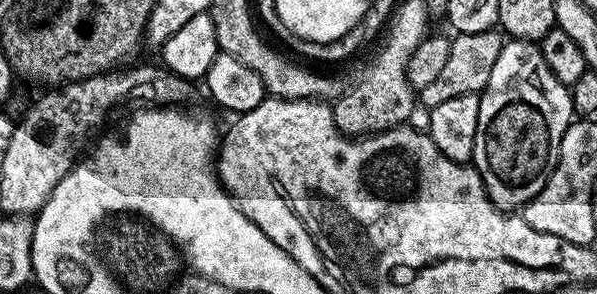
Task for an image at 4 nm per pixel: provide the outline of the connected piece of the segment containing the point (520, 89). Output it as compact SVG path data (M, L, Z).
M509 39L502 44L499 59L495 59L495 67L491 70L491 79L487 79L487 87L479 96L479 123L475 131L472 168L481 179L484 193L497 208L520 210L543 191L547 179L555 171L561 154L561 140L575 117L573 94L570 86L559 83L551 67L547 67L540 44Z

